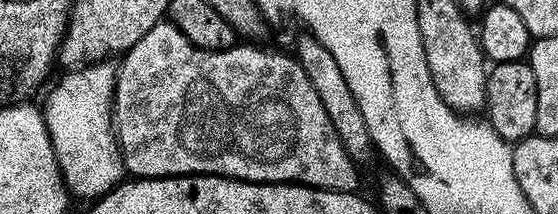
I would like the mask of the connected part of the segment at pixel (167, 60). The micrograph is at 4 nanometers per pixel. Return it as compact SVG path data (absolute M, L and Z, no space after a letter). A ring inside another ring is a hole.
M164 19L156 23L153 27L149 27L149 31L145 31L145 35L141 35L141 39L137 39L137 43L133 43L133 47L122 54L121 60L118 62L117 72L115 75L115 101L111 104L111 124L115 126L115 139L119 143L119 154L123 156L124 170L132 178L150 179L152 177L178 177L180 175L214 175L216 177L233 177L236 181L253 181L256 183L290 183L292 185L312 185L314 189L332 189L335 193L350 193L358 190L359 173L356 162L352 161L350 155L345 151L345 147L341 143L341 139L337 135L337 131L333 127L333 123L329 119L329 115L325 111L325 107L321 103L321 99L317 99L317 91L313 91L313 87L309 83L309 75L305 75L305 71L301 67L299 60L290 52L278 53L275 49L262 49L263 45L259 43L237 43L231 49L225 51L205 51L201 47L197 47L193 43L189 43L189 39L185 39L185 35L181 35L181 31L169 19Z

